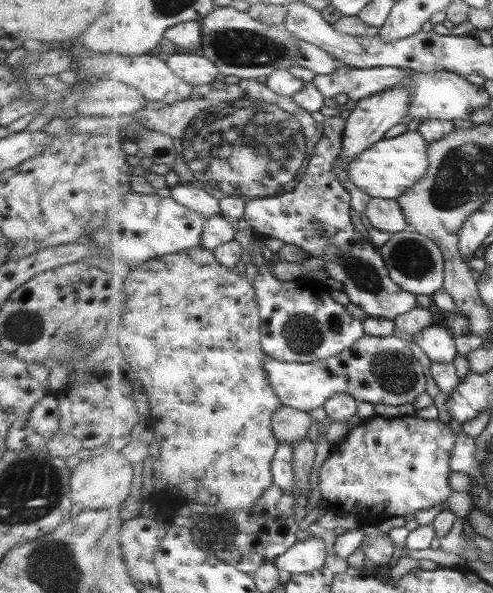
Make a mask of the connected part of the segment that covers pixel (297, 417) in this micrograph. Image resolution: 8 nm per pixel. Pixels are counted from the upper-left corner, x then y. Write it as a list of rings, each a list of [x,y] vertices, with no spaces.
[[[282,405],[282,408],[276,410],[274,414],[273,431],[280,443],[293,444],[313,437],[315,423],[308,412]]]

